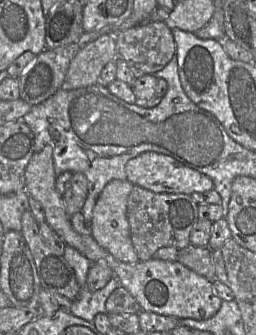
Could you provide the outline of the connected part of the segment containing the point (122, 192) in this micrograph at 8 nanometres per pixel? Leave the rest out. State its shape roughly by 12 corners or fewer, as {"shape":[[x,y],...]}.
{"shape":[[111,180],[99,194],[91,236],[116,260],[139,262],[127,219],[134,185]]}

